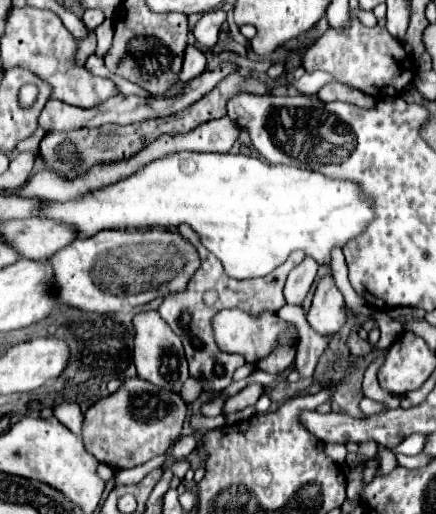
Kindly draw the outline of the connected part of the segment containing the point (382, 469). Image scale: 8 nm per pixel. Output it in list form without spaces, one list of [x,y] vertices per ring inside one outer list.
[[[379,446],[379,456],[381,456],[381,464],[379,464],[379,474],[381,474],[381,476],[385,476],[385,474],[389,474],[391,470],[395,470],[397,460],[395,460],[395,456],[393,456],[387,448]]]

